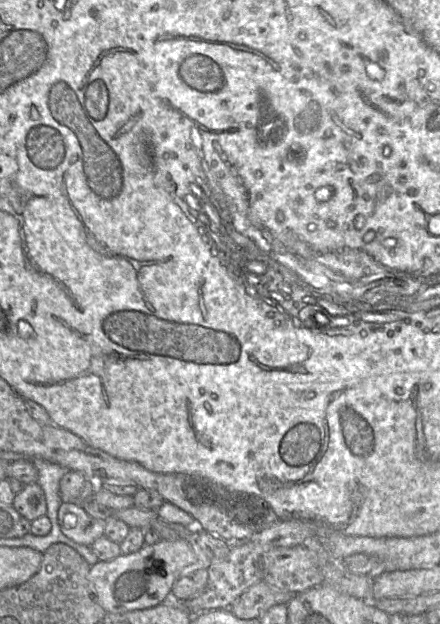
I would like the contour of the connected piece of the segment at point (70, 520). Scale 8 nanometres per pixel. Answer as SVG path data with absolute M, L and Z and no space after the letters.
M62 503L58 509L61 532L74 542L90 547L104 535L106 522L86 513L79 503Z

